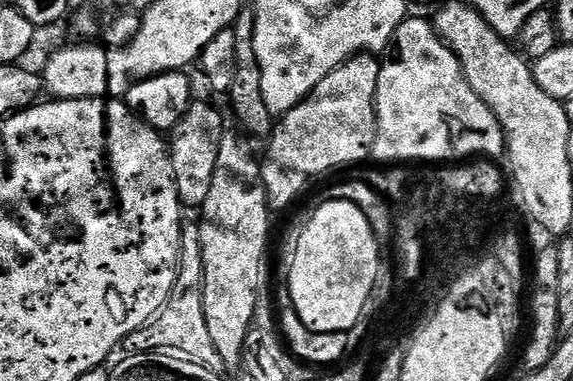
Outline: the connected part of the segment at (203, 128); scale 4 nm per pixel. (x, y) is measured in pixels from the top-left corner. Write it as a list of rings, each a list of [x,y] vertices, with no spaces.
[[[201,99],[188,107],[184,119],[169,134],[170,162],[176,179],[176,191],[183,206],[200,207],[208,199],[212,187],[212,175],[216,172],[216,155],[220,155],[220,139],[224,132],[222,113],[214,105]]]

